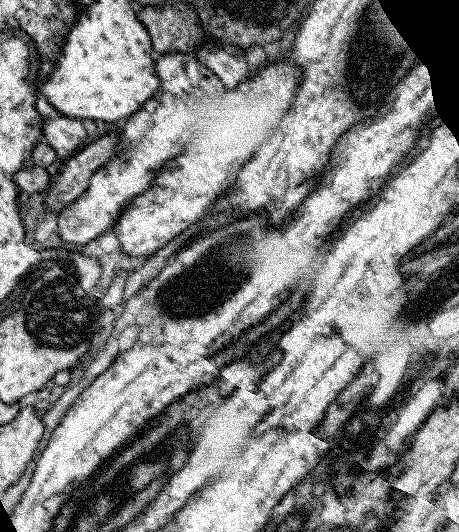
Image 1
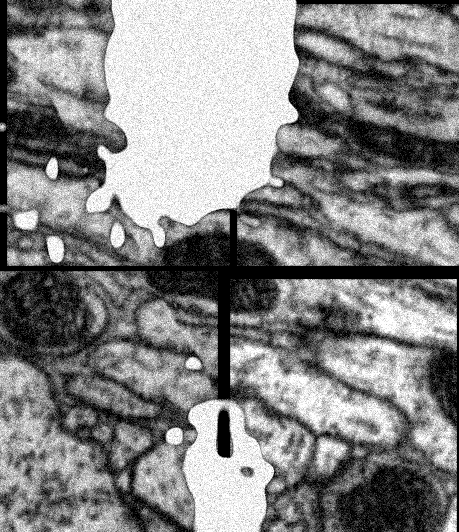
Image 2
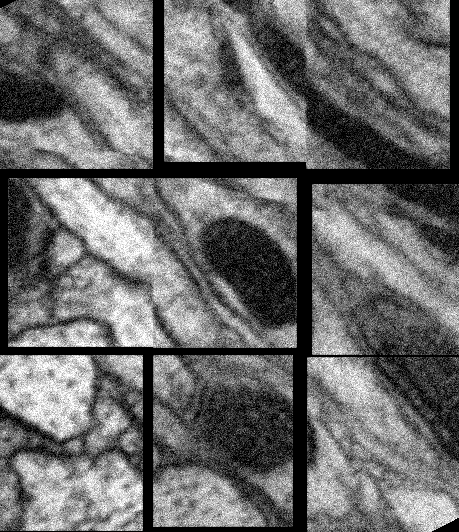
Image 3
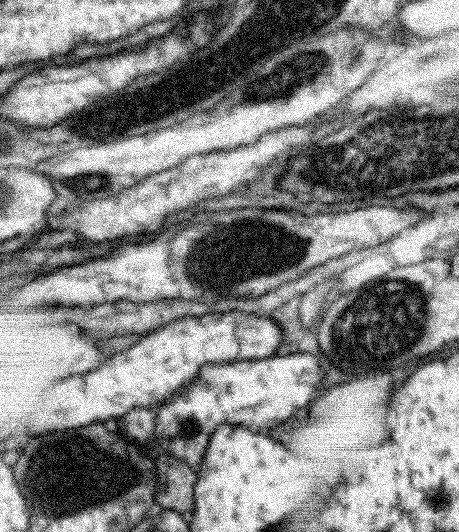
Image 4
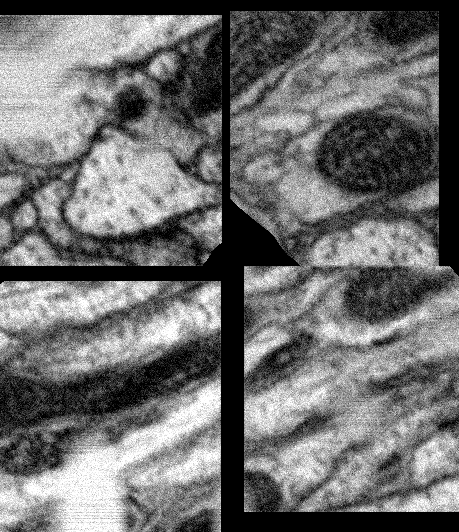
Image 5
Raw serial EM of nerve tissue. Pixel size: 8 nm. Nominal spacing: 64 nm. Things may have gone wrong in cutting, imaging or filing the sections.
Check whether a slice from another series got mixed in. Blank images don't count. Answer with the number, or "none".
none

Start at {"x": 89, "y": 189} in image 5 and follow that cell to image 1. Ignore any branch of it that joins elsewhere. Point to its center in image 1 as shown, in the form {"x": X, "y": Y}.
{"x": 105, "y": 71}

